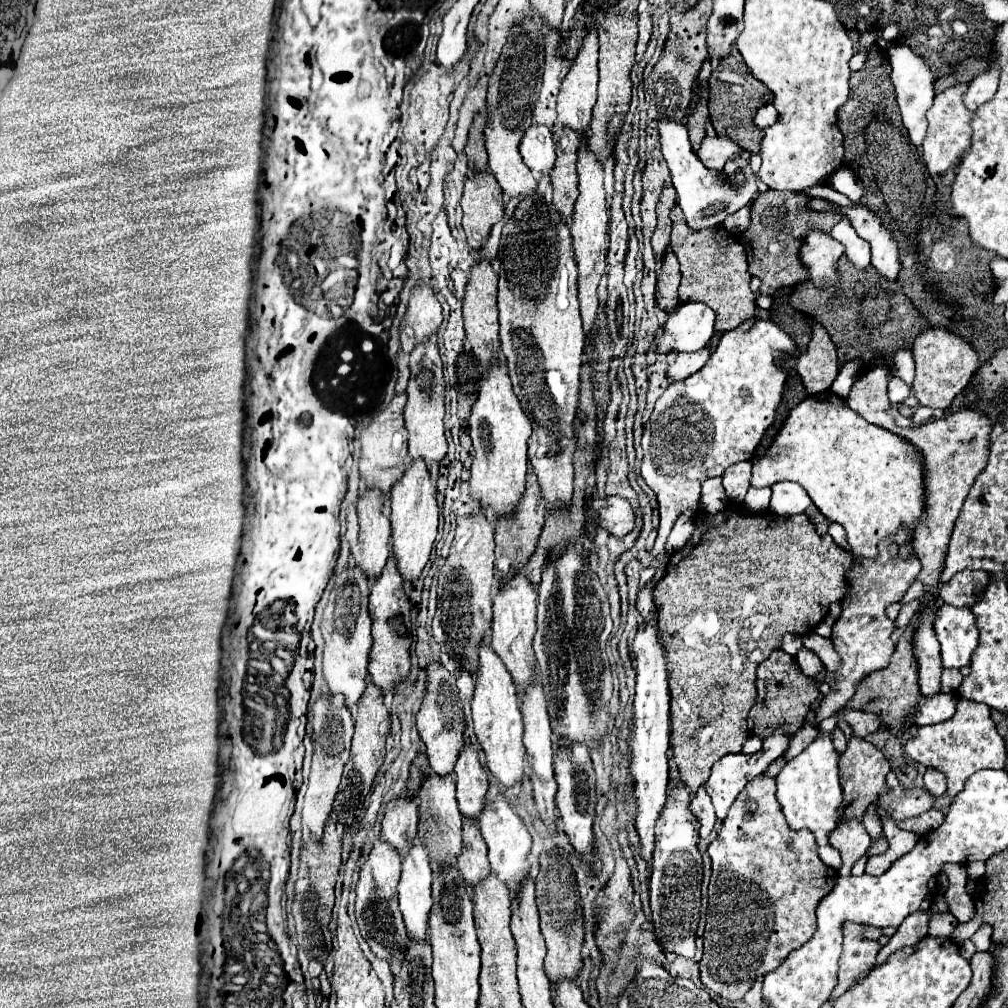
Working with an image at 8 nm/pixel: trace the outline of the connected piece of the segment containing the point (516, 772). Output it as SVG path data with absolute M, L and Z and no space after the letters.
M483 643L479 655L481 667L477 675L475 695L471 701L475 735L481 751L485 753L485 767L497 777L505 787L517 787L525 779L525 745L523 745L523 719L519 711L519 701L515 695L515 687L511 683L511 675L503 667L503 661L491 651L489 643Z

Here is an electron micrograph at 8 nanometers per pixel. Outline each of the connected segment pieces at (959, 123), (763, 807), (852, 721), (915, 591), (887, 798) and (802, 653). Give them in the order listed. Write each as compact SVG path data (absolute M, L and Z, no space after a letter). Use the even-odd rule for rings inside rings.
M955 85L939 95L935 95L933 107L927 111L927 121L929 121L929 131L923 141L923 159L925 167L931 173L931 177L943 175L947 169L951 169L955 163L959 163L965 155L965 151L971 147L971 119L973 111L969 111L963 103L963 95L967 91L967 85Z
M757 777L751 783L747 783L747 787L741 791L741 795L735 799L735 803L731 805L721 831L717 833L717 837L709 843L709 857L713 861L713 873L711 873L711 881L709 881L709 909L707 909L707 923L705 923L705 935L703 935L703 959L701 959L701 983L705 985L705 989L717 993L719 997L727 999L727 1001L741 1001L743 995L753 987L753 983L757 981L757 977L763 977L767 971L773 971L773 967L779 967L779 963L783 963L783 959L793 951L799 949L801 945L805 945L813 931L815 931L815 909L817 903L831 891L831 887L835 885L839 873L831 867L827 867L819 855L817 855L817 845L815 839L811 835L811 831L793 831L787 821L783 819L783 813L779 811L779 803L775 799L775 779L771 777Z
M845 711L845 721L853 727L853 735L865 737L867 733L877 731L883 727L881 719L875 713L863 713L863 711Z
M916 580L906 591L900 604L903 605L912 600L919 599L923 595L923 588L923 584L919 580Z
M895 771L887 775L887 785L891 791L887 795L879 795L879 813L891 815L895 821L903 821L907 817L921 815L933 807L933 797L921 789L901 789Z
M801 647L801 649L797 651L795 659L797 659L799 667L803 669L803 673L805 673L807 677L811 677L811 675L815 675L815 671L819 671L819 663L821 663L821 661L819 661L819 657L817 657L811 649Z

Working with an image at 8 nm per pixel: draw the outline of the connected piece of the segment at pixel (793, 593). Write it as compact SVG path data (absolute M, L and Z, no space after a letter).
M729 501L727 507L715 515L709 515L705 511L695 513L695 533L689 537L689 541L673 551L669 565L667 565L667 575L659 583L657 589L657 603L659 603L659 629L661 629L661 643L665 647L665 659L667 659L667 671L669 671L669 691L671 691L671 749L673 749L673 761L679 767L679 775L683 783L691 789L691 795L695 795L697 787L703 785L709 775L711 775L711 765L719 761L727 753L741 753L743 741L747 739L747 715L749 709L755 703L757 689L755 689L755 671L757 665L767 659L775 649L781 649L783 635L809 635L817 629L817 625L827 617L829 605L833 601L841 601L849 589L847 581L847 571L853 565L853 555L841 549L829 533L819 535L815 525L809 521L805 513L801 515L791 515L791 517L779 517L771 511L763 513L753 513L747 511L741 503Z

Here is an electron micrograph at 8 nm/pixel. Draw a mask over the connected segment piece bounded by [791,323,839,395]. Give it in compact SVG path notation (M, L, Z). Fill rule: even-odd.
M813 325L813 335L807 347L807 353L791 359L791 367L801 375L805 389L813 395L823 393L831 387L833 379L839 373L837 353L831 337L823 325Z

